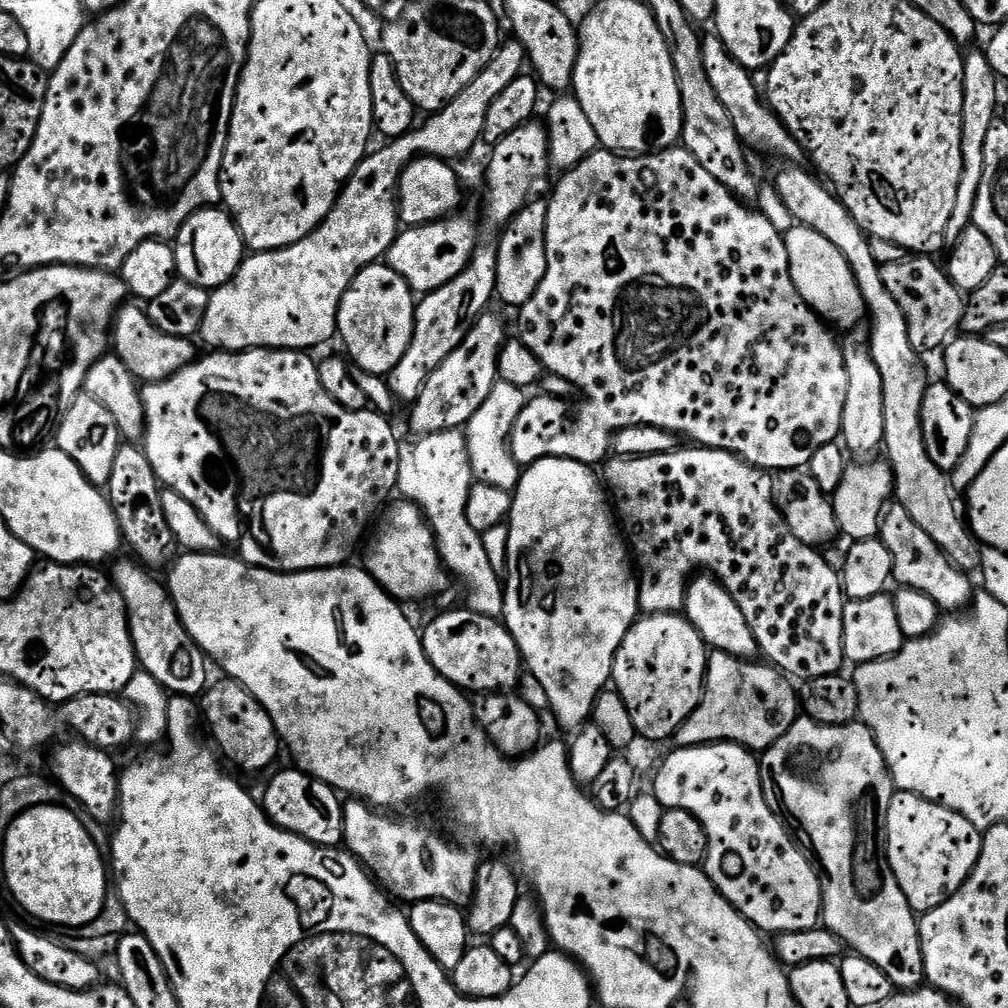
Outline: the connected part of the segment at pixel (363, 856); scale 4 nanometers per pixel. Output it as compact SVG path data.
M349 799L344 804L343 847L364 865L381 889L397 901L445 900L448 904L467 905L474 894L478 867L475 854L443 840L424 824L391 820L388 816L391 815L363 800Z

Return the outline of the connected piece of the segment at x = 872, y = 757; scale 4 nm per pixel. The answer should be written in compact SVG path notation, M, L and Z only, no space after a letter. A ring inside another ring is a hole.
M797 718L791 721L788 727L784 729L782 738L778 738L778 742L774 742L774 746L770 746L763 752L759 757L759 762L762 790L770 810L775 816L779 816L784 821L796 843L803 848L805 856L815 864L816 871L820 873L820 889L822 890L822 906L824 907L822 913L823 927L829 928L855 955L874 962L874 966L878 966L878 970L882 970L882 974L886 974L886 978L890 978L893 989L911 990L921 987L925 983L925 979L918 916L917 913L913 912L910 902L906 902L906 894L902 894L902 886L898 886L898 878L894 878L892 867L888 864L888 827L886 826L886 818L890 810L894 785L886 758L878 746L878 742L872 737L872 731L863 722L820 724L817 720Z

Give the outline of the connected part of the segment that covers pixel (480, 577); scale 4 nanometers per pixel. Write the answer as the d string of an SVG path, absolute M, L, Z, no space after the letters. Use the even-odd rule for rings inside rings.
M463 431L439 432L420 436L413 444L401 443L396 483L399 495L415 503L424 512L436 537L443 567L449 573L454 572L468 587L466 607L478 614L500 618L504 615L505 581L501 573L490 566L483 535L474 530L466 518L466 498L470 498L473 483L468 437Z

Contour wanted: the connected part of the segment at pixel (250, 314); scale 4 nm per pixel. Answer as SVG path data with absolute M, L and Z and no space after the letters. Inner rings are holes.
M508 38L501 43L496 50L496 56L491 62L484 67L482 74L478 74L478 78L474 78L474 82L470 82L470 86L466 86L466 90L462 90L462 94L458 94L458 98L451 100L445 108L441 108L439 112L433 112L427 117L428 120L424 125L421 123L419 127L411 132L407 132L405 136L398 136L387 141L385 148L369 151L364 161L360 163L354 170L354 174L349 178L347 184L340 189L340 194L336 198L336 205L330 210L330 214L322 221L317 228L306 238L302 238L298 242L294 242L288 248L279 248L273 252L257 252L249 255L244 263L240 265L238 271L233 274L232 279L226 281L221 288L215 289L209 295L208 305L206 306L206 318L202 318L202 326L198 333L199 339L204 339L209 349L223 350L226 352L246 352L249 348L291 348L293 350L313 350L319 344L327 342L331 336L337 335L336 319L338 318L338 310L342 298L346 294L346 290L354 282L354 278L366 266L383 261L387 257L390 246L396 241L398 229L401 227L400 217L398 215L398 185L400 183L400 175L404 173L404 167L407 166L417 156L436 156L439 160L456 162L459 156L464 156L479 140L484 136L484 127L486 126L486 114L490 110L490 104L494 102L494 98L498 98L498 94L502 94L502 90L506 90L506 86L510 86L510 82L514 82L514 78L518 78L526 68L526 53L521 46L519 40Z

